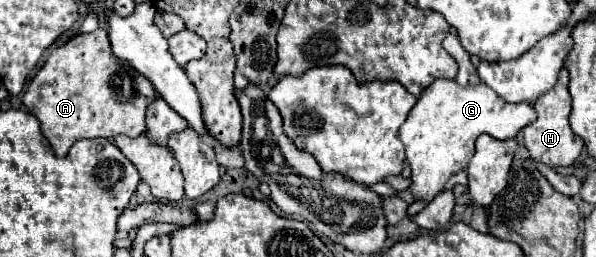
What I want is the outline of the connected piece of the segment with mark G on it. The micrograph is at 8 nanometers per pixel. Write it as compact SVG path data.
M435 80L421 92L415 108L399 128L399 138L405 144L407 164L411 168L411 186L407 190L413 194L415 202L429 202L443 192L453 174L467 170L475 154L475 140L481 134L491 134L499 140L515 138L533 120L535 112L531 104L509 104L487 84L459 86L455 80Z

